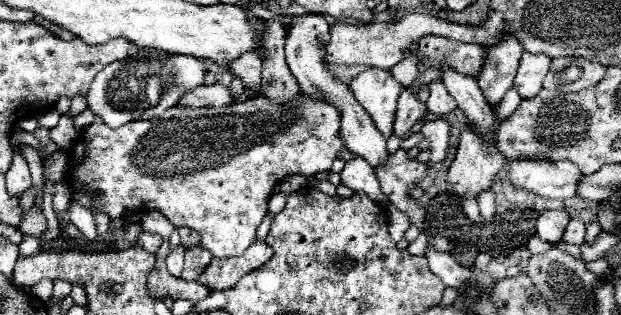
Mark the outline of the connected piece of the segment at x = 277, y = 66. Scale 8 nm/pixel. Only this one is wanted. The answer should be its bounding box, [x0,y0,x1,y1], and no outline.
[261,19,299,101]

